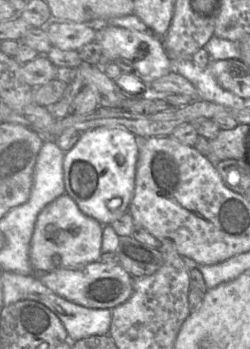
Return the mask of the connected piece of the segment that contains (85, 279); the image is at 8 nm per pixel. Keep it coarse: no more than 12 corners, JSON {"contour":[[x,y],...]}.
{"contour":[[119,264],[36,273],[58,296],[113,309],[133,293]]}

